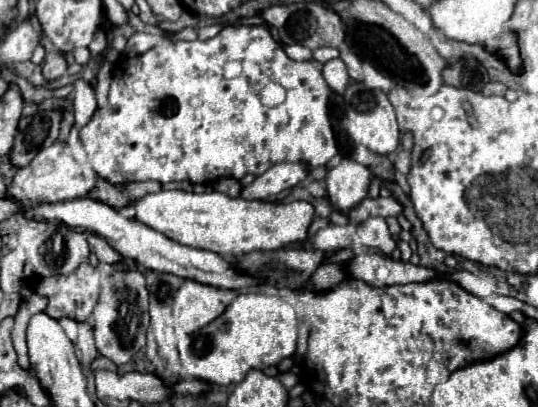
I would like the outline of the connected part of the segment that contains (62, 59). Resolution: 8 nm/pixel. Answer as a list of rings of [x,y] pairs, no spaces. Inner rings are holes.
[[[58,50],[46,52],[44,64],[42,64],[42,74],[46,80],[60,78],[62,74],[66,74],[66,70],[68,70],[68,62],[66,62],[66,56],[62,52],[58,52]]]

